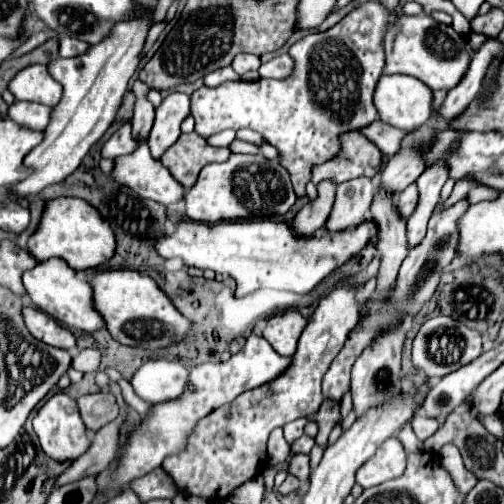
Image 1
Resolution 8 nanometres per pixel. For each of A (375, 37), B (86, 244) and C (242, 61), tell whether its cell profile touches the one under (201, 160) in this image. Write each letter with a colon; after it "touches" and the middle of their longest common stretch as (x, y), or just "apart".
A: touches (200, 134)
B: apart
C: apart

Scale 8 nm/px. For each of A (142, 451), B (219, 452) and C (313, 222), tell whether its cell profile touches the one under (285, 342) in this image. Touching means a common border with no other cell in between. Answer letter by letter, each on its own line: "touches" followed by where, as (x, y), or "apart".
A: touches (274, 349)
B: touches (300, 336)
C: apart

